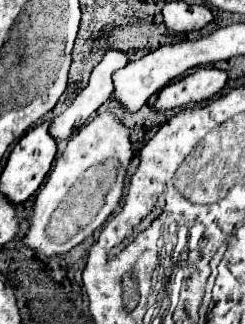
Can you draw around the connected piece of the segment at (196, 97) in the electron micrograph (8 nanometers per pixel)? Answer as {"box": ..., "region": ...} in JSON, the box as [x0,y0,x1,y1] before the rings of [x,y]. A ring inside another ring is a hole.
{"box":[155,68,227,112],"region":[[[197,68],[185,78],[171,82],[159,92],[159,98],[155,102],[155,112],[185,108],[191,104],[205,102],[225,86],[225,80],[227,80],[227,72],[223,70]]]}

